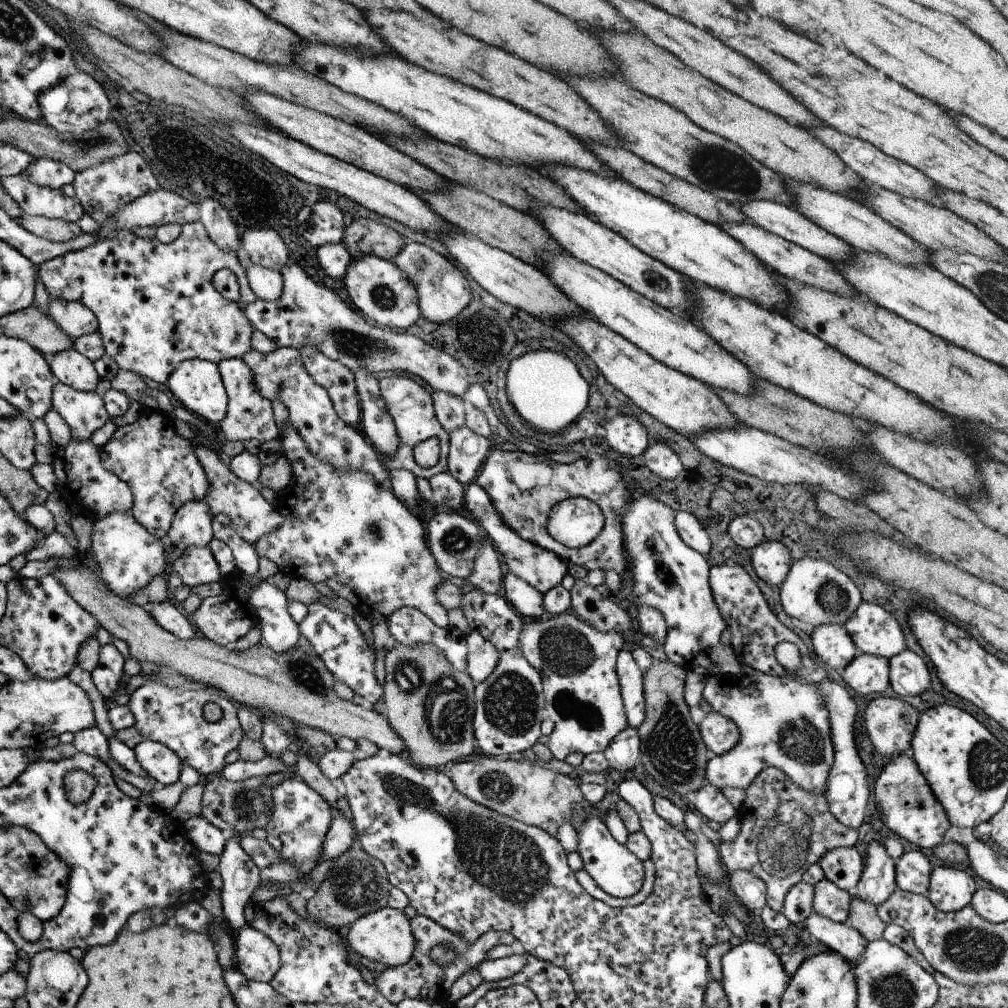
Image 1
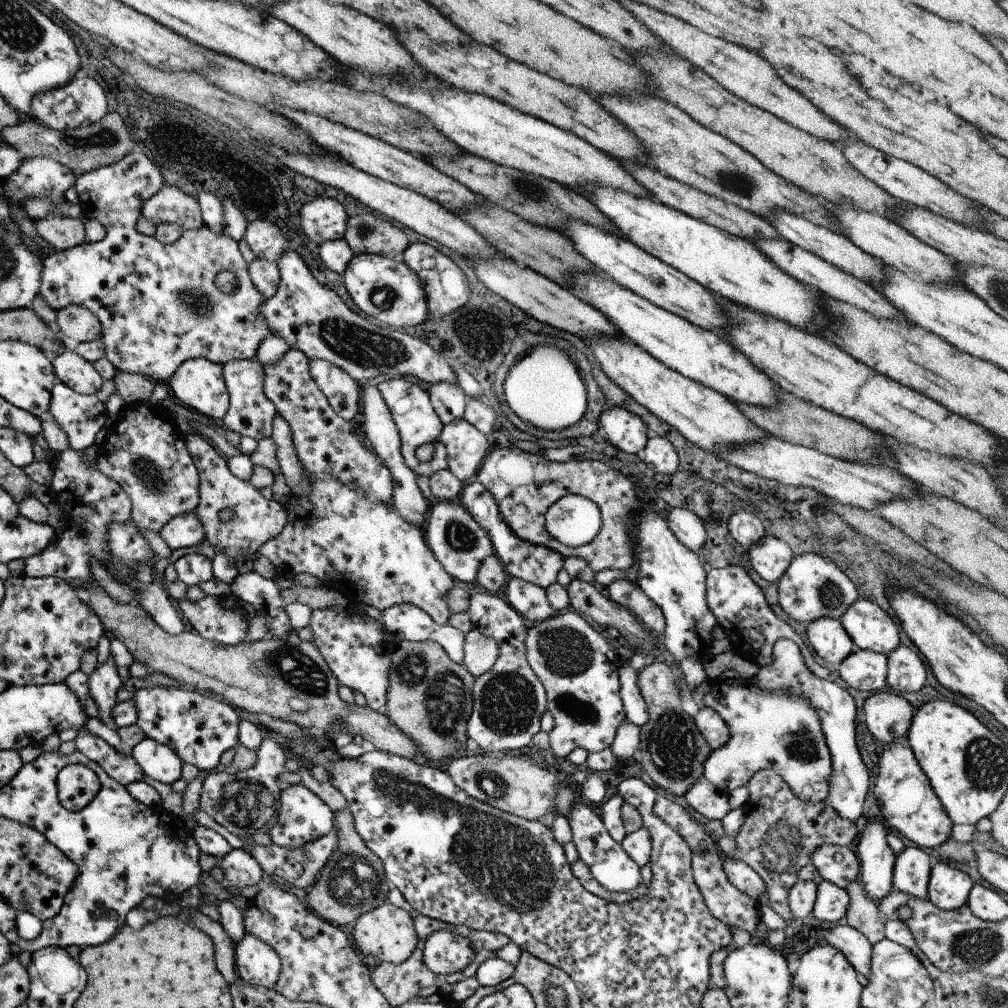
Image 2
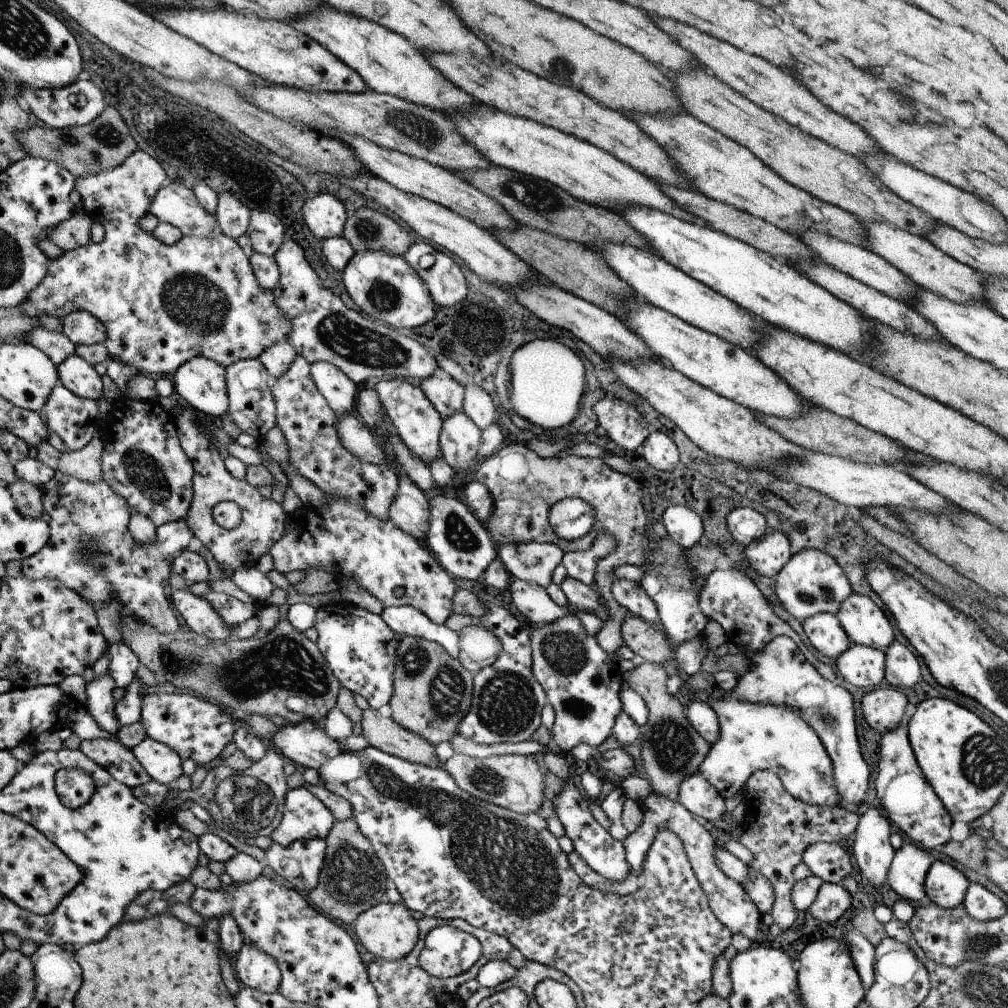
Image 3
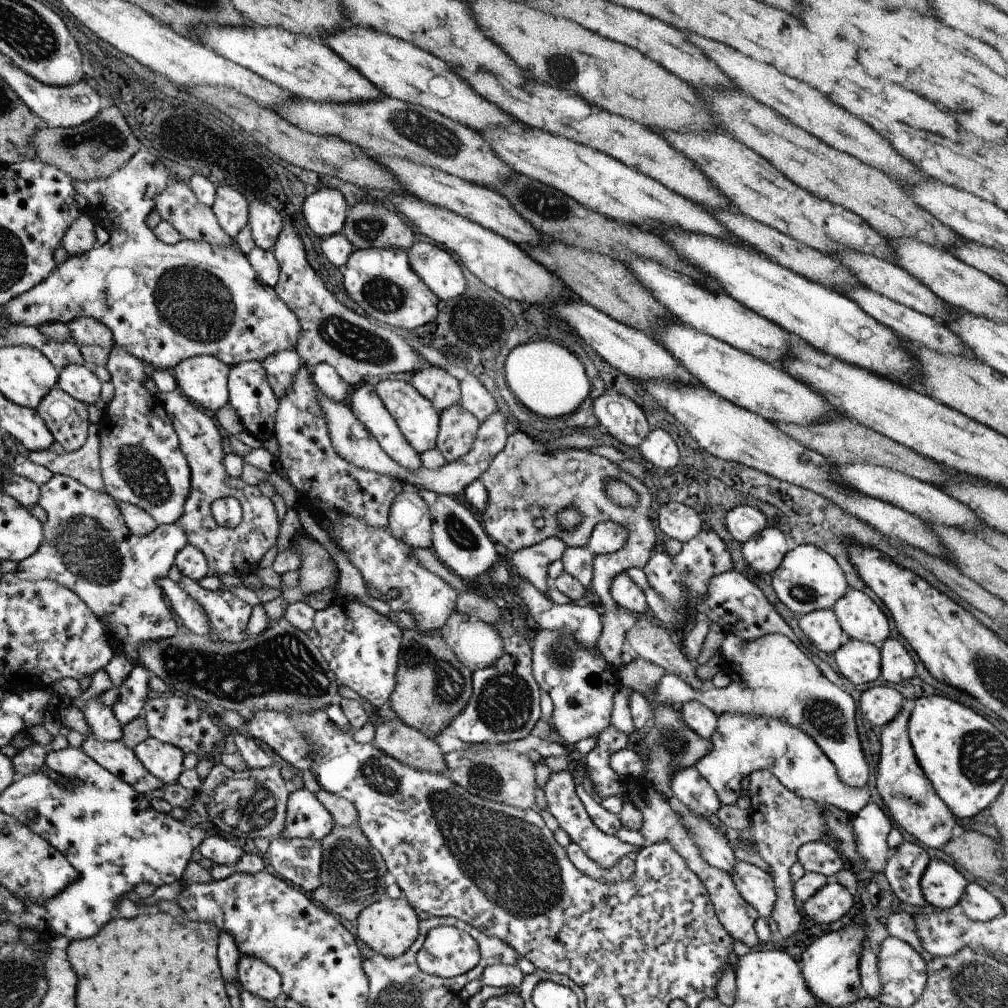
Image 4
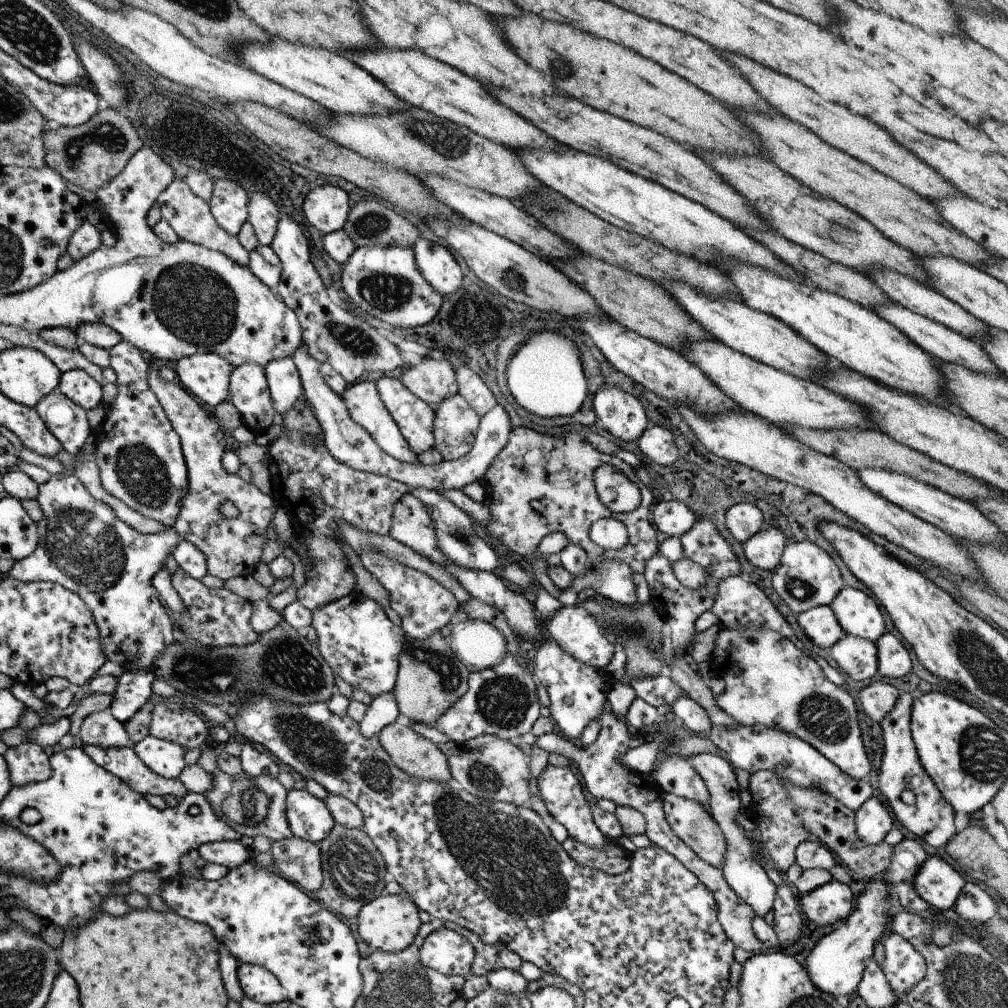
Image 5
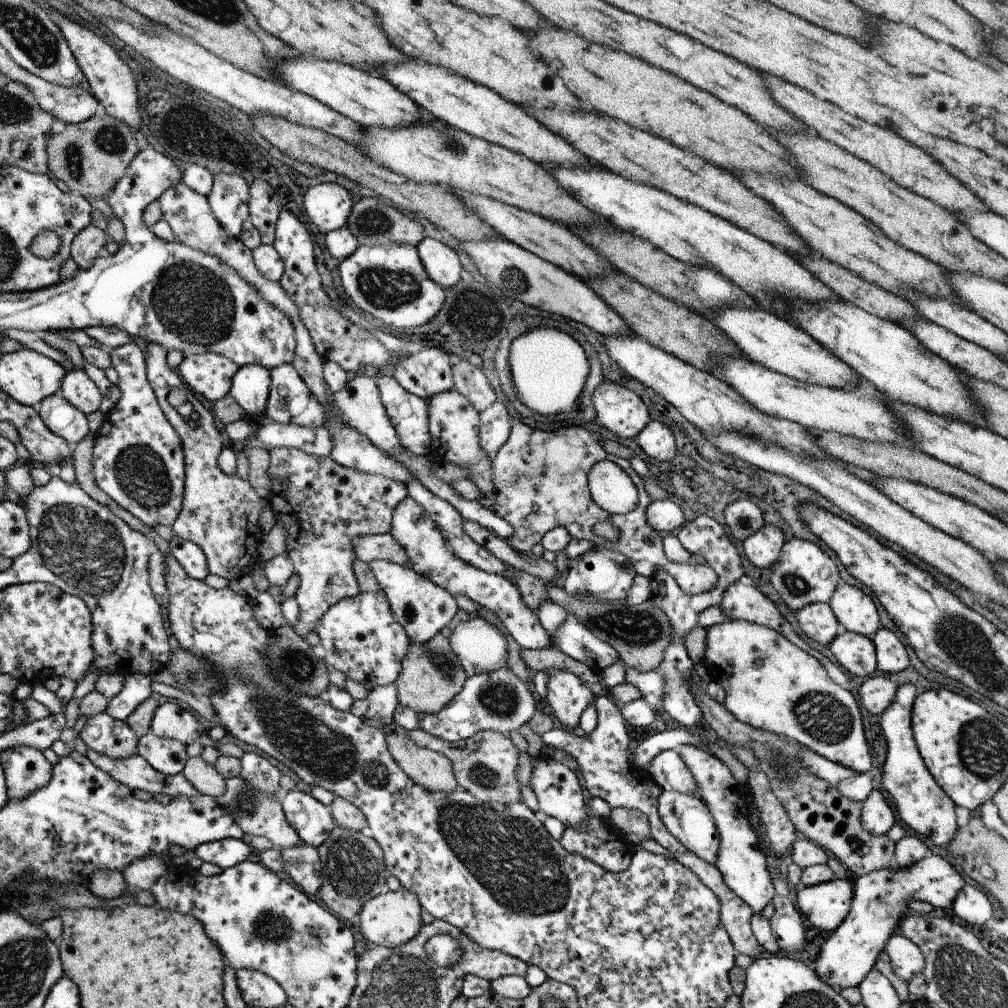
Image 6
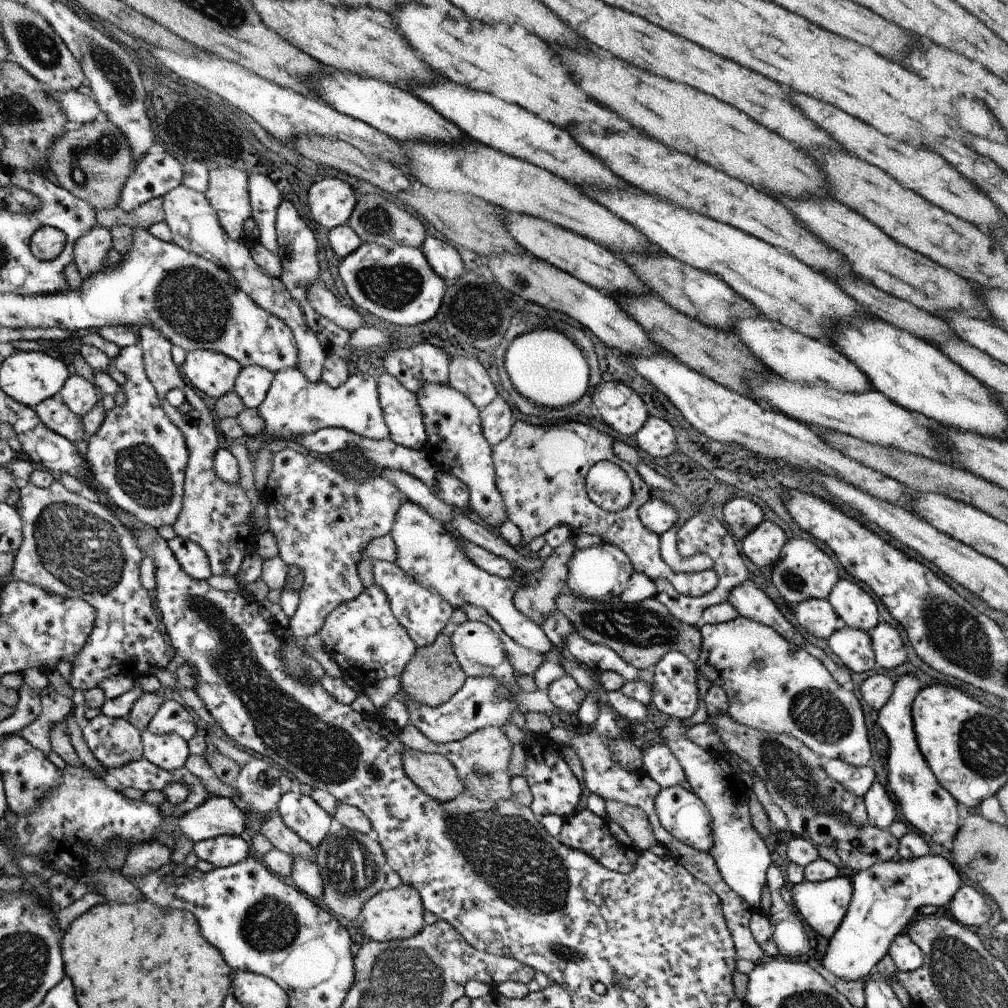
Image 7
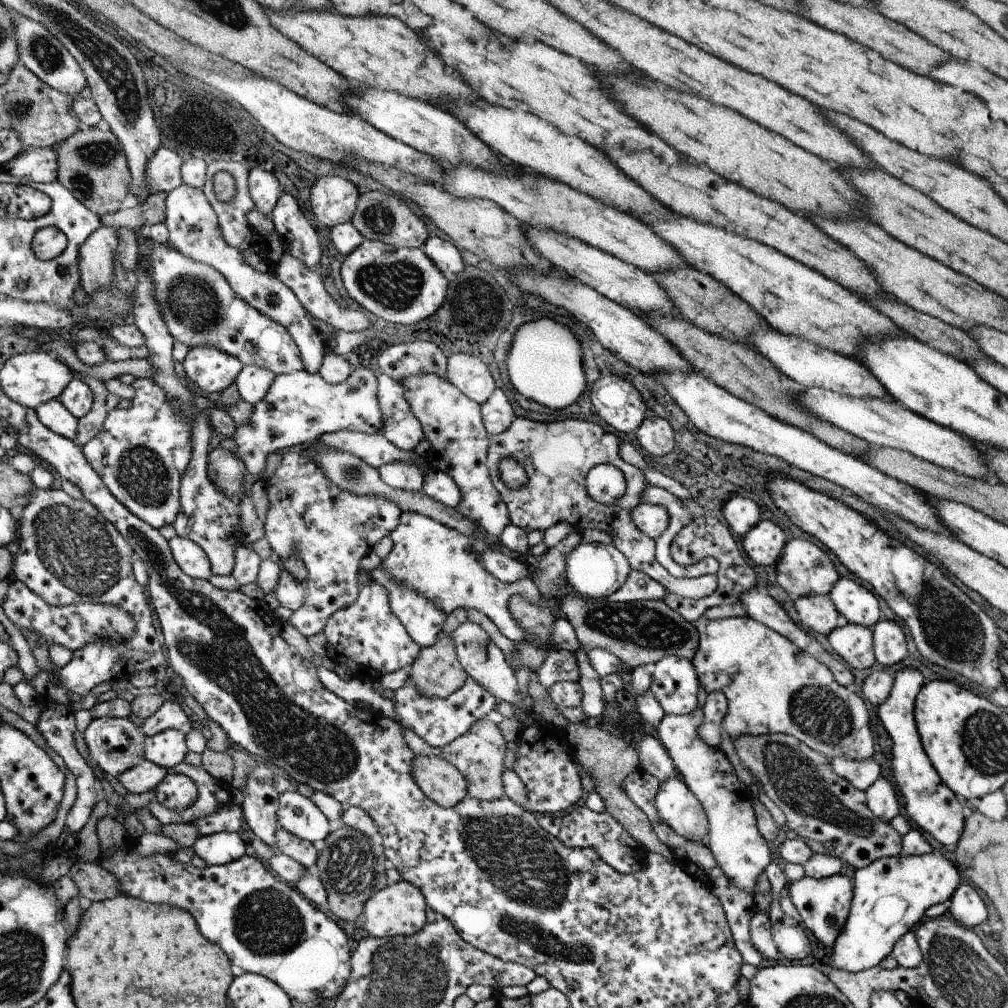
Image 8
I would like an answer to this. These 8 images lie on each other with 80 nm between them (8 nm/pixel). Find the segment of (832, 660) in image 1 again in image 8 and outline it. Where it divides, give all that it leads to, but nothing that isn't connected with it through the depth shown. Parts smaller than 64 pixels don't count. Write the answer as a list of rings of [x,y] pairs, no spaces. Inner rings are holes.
[[[829,594],[804,596],[796,601],[795,608],[798,618],[802,624],[806,625],[806,631],[811,630],[828,635],[836,628],[844,627],[847,624],[847,620],[832,604]]]

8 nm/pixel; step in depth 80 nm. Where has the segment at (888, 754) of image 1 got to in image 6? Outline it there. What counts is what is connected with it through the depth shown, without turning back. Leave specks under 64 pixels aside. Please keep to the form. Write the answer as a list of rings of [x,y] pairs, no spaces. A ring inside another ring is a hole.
[[[871,676],[860,686],[860,704],[873,715],[882,712],[894,702],[896,684],[886,676]]]

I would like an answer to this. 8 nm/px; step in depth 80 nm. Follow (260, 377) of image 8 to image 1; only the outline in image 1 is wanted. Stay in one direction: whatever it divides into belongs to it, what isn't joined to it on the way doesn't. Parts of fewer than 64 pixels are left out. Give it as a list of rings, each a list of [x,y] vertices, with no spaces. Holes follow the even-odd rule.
[[[244,359],[221,360],[220,371],[229,395],[228,414],[215,426],[221,439],[240,442],[258,440],[261,443],[268,443],[269,440],[279,438],[279,430],[272,412],[272,401],[260,394],[248,363]]]

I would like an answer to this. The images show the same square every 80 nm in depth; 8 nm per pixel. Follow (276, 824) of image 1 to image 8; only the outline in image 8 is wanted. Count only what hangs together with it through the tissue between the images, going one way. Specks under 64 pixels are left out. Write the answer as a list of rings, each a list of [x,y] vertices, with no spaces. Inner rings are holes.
[[[286,791],[279,796],[277,827],[310,843],[324,840],[331,834],[326,816],[312,800],[298,792]]]

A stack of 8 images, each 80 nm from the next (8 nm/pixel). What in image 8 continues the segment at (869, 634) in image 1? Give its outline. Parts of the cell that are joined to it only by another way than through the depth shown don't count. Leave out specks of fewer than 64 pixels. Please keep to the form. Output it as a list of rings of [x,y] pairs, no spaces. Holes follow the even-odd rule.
[[[840,577],[829,596],[847,623],[873,628],[883,617],[878,598],[854,580]]]

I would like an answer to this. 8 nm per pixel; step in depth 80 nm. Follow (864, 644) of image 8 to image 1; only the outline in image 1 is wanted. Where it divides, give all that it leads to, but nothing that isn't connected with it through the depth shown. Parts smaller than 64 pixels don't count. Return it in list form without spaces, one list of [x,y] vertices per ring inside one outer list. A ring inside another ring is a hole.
[[[860,653],[842,670],[844,682],[858,694],[884,692],[890,688],[889,660],[886,657]]]

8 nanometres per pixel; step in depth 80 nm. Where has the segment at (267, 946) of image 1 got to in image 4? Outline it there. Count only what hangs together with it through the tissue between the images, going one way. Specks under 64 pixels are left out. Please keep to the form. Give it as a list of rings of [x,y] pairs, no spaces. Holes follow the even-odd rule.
[[[241,954],[236,968],[237,983],[241,990],[246,990],[263,1000],[275,1000],[283,995],[281,988],[281,974],[270,964]]]

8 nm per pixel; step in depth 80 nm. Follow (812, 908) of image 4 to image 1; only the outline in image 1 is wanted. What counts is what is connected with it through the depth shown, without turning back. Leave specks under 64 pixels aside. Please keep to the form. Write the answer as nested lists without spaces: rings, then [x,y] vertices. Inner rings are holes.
[[[826,878],[813,887],[815,888],[814,912],[837,923],[846,922],[851,905],[849,891],[838,888]]]

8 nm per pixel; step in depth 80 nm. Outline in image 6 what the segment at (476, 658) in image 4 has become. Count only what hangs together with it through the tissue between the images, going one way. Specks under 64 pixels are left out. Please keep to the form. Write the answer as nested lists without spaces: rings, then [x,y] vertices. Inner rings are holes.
[[[480,617],[458,624],[450,634],[449,644],[467,677],[507,666],[508,641],[496,627]]]

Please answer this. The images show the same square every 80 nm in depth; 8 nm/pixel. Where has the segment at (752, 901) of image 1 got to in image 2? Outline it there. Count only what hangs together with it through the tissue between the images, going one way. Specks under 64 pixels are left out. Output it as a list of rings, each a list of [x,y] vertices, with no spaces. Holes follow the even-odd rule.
[[[723,855],[722,869],[728,880],[740,891],[759,902],[762,891],[766,891],[763,878],[744,861]]]

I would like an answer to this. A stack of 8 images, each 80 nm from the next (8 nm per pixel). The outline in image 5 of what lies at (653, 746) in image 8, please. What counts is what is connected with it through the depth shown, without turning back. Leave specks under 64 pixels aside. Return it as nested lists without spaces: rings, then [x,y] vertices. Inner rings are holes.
[[[662,754],[650,776],[664,793],[694,800],[702,808],[708,809],[710,792],[706,788],[706,782],[687,759],[680,758],[678,754]]]

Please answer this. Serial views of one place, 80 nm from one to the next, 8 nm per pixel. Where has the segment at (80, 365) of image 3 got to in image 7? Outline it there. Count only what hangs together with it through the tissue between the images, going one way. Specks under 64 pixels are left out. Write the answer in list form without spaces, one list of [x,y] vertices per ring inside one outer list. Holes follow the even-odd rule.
[[[74,372],[59,394],[66,406],[80,417],[89,415],[100,400],[96,386],[90,384],[84,376],[76,375]]]

